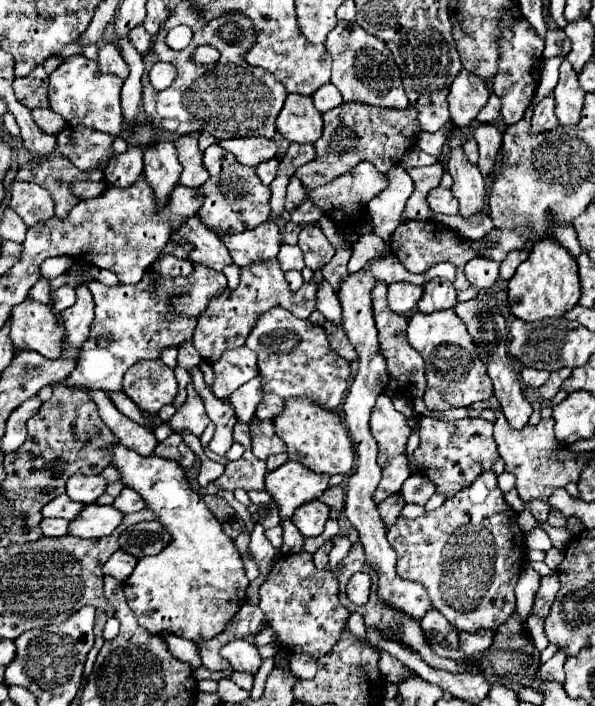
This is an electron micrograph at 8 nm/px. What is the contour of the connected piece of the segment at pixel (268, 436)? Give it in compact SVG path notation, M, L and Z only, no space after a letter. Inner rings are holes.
M266 419L266 421L252 421L250 423L250 435L252 451L261 460L266 460L266 457L272 455L272 453L284 453L286 451L284 443L276 437L274 425L272 425L270 419Z

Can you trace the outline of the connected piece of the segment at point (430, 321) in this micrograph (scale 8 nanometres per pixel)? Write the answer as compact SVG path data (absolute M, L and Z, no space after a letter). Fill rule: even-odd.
M452 309L436 311L430 315L414 313L406 331L408 343L422 355L426 365L426 391L424 403L430 411L448 411L452 407L468 407L476 401L488 399L492 391L486 365L478 357L476 345L472 343L466 325L458 319Z

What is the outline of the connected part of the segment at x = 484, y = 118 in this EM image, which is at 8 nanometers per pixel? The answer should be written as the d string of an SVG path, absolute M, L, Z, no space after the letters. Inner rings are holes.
M490 93L490 99L488 99L486 107L484 107L484 109L480 111L480 115L474 119L472 127L474 127L474 125L482 125L482 123L492 123L494 119L498 119L498 115L500 115L500 101L498 101L498 97L496 97L494 93Z

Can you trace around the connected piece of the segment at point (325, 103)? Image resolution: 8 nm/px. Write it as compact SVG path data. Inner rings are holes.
M332 83L320 87L320 89L312 95L312 99L314 99L314 107L316 107L320 113L326 113L326 111L330 111L330 109L334 109L334 107L338 107L338 105L342 103L342 95L340 95L340 91L338 91Z

